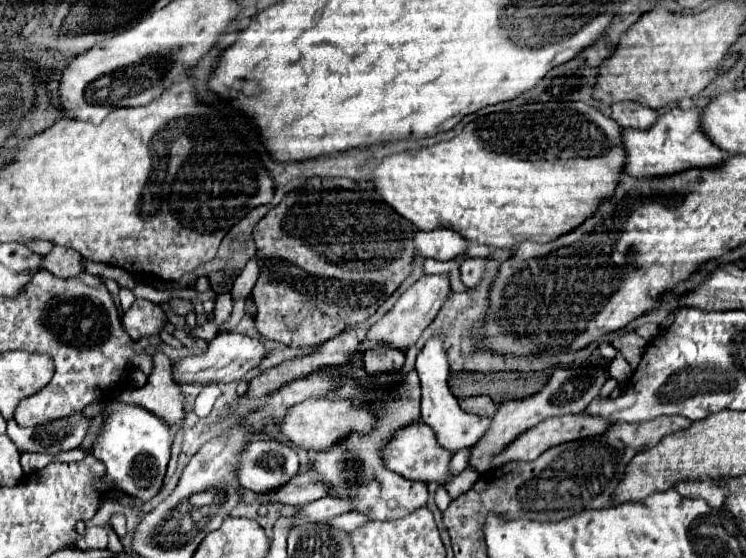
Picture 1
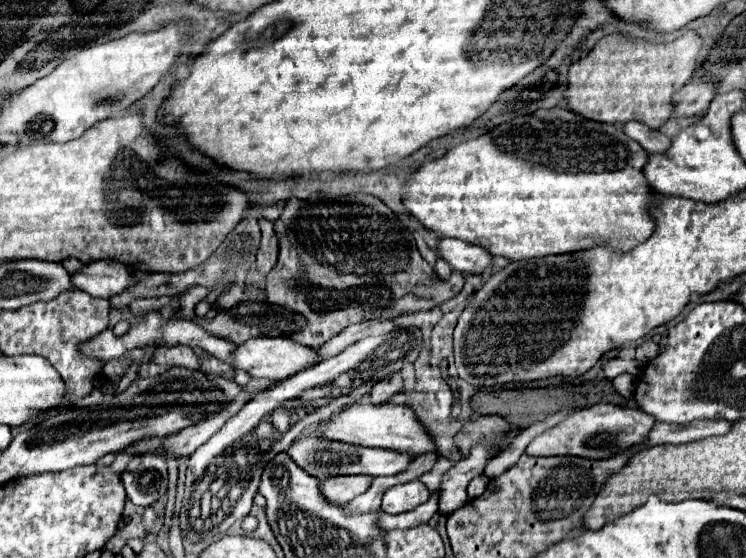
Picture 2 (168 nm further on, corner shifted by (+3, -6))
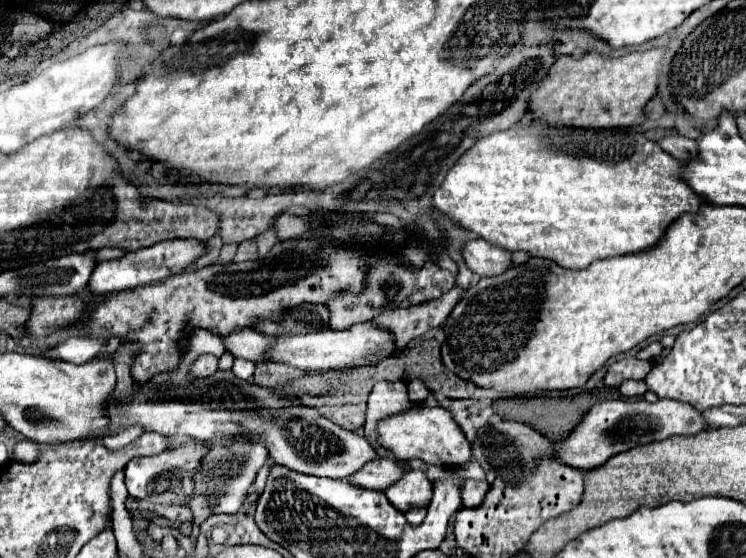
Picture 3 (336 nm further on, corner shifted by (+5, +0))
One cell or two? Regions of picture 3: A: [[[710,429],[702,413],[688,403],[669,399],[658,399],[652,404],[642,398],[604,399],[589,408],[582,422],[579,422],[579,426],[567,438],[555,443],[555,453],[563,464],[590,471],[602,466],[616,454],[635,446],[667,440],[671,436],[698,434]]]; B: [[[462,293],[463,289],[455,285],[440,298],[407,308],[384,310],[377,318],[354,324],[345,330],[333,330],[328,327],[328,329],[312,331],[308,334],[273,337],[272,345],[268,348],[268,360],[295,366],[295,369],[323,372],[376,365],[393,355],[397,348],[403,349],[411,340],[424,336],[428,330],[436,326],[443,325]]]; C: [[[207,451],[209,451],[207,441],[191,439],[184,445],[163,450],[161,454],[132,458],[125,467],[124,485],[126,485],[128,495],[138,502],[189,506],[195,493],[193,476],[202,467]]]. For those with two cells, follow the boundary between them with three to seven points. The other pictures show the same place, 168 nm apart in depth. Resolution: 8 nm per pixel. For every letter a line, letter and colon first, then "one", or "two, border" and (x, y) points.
A: one
B: two, border (370, 322), (386, 328), (394, 336), (394, 343), (398, 347)
C: one

